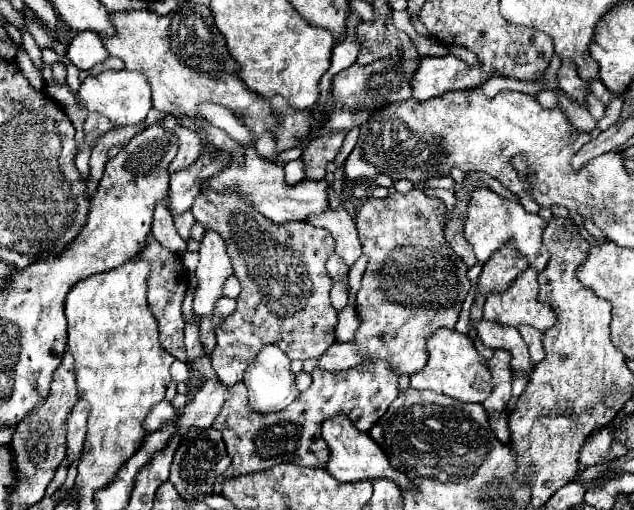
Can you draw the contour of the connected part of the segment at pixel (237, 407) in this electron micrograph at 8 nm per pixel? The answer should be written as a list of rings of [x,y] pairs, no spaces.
[[[385,360],[361,362],[349,370],[329,372],[317,368],[313,374],[313,384],[309,390],[301,392],[293,404],[289,404],[281,412],[273,414],[257,414],[247,404],[247,388],[245,384],[235,384],[229,390],[229,396],[217,414],[213,428],[221,430],[225,446],[231,456],[229,472],[217,478],[215,494],[219,494],[221,484],[227,478],[237,478],[245,474],[253,474],[259,470],[267,470],[281,462],[295,462],[307,468],[325,468],[329,462],[329,446],[321,438],[321,424],[335,414],[347,416],[361,432],[369,432],[373,424],[385,414],[387,406],[397,398],[397,380],[399,376],[385,364]]]

